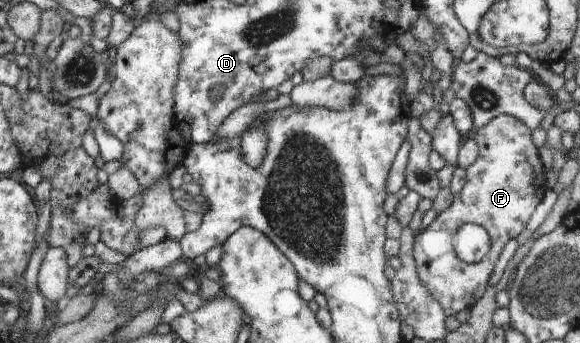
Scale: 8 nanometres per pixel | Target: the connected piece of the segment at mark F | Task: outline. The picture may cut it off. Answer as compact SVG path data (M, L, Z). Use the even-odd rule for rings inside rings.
M501 114L491 119L487 125L475 128L472 136L478 145L478 156L466 169L466 181L462 190L454 196L451 205L445 211L438 213L438 216L414 237L412 256L417 275L431 297L439 302L446 317L457 315L464 307L471 308L483 297L501 250L511 239L519 237L521 231L525 231L529 217L535 211L535 207L543 201L546 190L550 188L550 179L544 171L538 148L531 140L531 130L522 121L512 115ZM465 224L484 227L491 238L488 255L476 264L461 263L454 252L452 239L455 232Z

